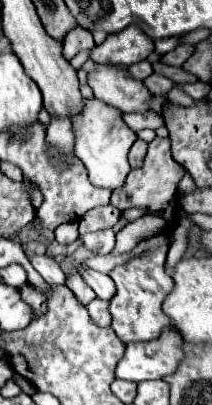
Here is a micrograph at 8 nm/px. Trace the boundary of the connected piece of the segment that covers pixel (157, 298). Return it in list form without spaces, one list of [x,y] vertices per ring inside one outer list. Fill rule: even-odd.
[[[158,248],[158,252],[148,252],[146,256],[116,266],[110,272],[110,278],[116,284],[116,296],[110,300],[112,330],[124,344],[158,340],[164,328],[170,326],[168,316],[162,312],[162,300],[172,290],[172,278],[164,272],[166,252],[168,248]]]

